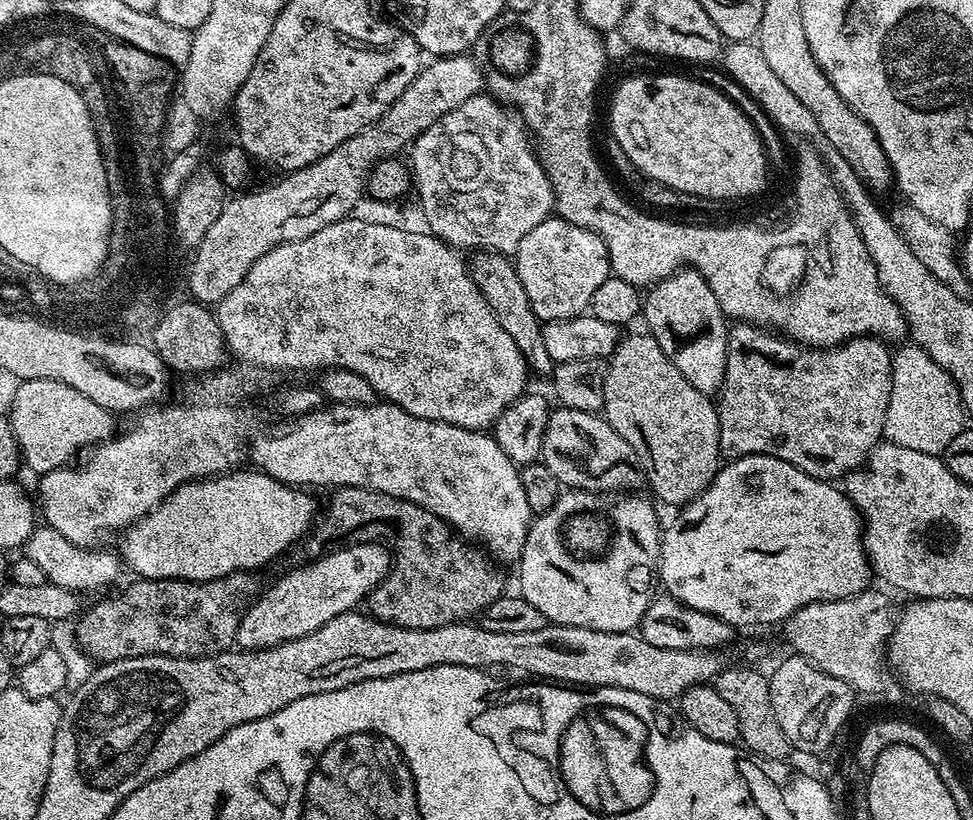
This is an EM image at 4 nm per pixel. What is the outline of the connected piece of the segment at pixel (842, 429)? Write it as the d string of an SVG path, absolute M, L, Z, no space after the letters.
M736 322L728 330L728 357L726 358L726 374L718 393L718 411L720 413L720 455L725 461L737 460L743 456L773 456L782 458L782 462L790 462L790 466L798 466L806 474L819 480L839 481L856 471L867 460L869 454L881 443L886 422L886 410L890 403L891 364L893 353L889 345L874 336L855 336L844 344L835 344L833 348L809 348L789 340L780 334L758 328L755 324Z

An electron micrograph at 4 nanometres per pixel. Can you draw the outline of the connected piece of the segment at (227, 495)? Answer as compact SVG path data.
M229 470L219 476L192 480L175 488L158 507L123 529L118 547L123 563L127 567L129 564L137 577L146 580L220 580L235 572L257 570L263 564L278 559L295 540L302 539L307 532L309 535L318 504L316 508L307 491L284 484L266 472L240 471Z

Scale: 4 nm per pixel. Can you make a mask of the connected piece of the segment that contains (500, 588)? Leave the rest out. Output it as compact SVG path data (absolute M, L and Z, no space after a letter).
M338 488L335 489L331 495L333 496L329 498L328 505L326 505L325 508L323 505L322 515L319 517L318 523L314 528L314 536L316 532L316 536L320 540L340 540L336 542L351 542L354 544L381 543L390 549L392 569L388 571L388 577L374 589L370 597L370 605L372 604L370 612L377 620L381 620L387 624L402 624L405 628L437 628L438 626L446 626L447 624L459 624L467 621L469 618L479 617L480 613L484 611L484 608L490 606L490 602L494 602L505 591L504 580L500 577L499 572L501 569L493 563L488 553L475 543L465 540L463 536L449 528L445 520L438 518L434 514L430 514L430 510L419 508L414 502L406 502L402 498L394 498L390 494L382 494L374 490L362 490L361 488Z

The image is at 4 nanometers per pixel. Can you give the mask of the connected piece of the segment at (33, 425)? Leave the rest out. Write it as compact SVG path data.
M21 380L15 386L10 411L12 429L23 463L35 474L69 467L85 450L112 439L113 413L98 402L90 402L86 394L78 394L74 386L53 380Z

